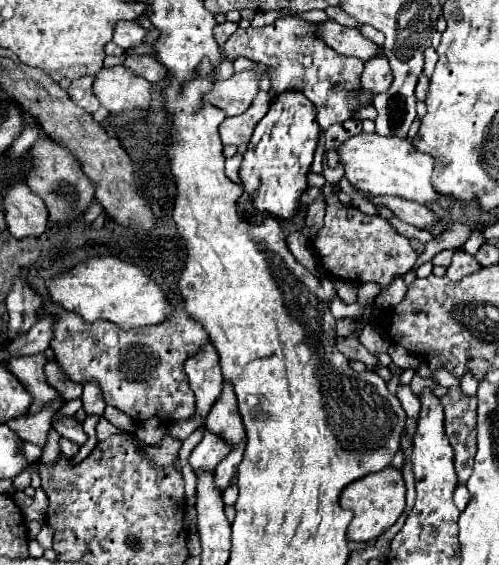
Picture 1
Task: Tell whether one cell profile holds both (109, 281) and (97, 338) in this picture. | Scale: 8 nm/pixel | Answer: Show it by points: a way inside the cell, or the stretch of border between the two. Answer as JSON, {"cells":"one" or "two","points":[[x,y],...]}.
{"cells":"two","points":[[54,303],[60,304],[66,311],[81,315],[90,323],[99,320],[111,321],[125,330],[156,325]]}

